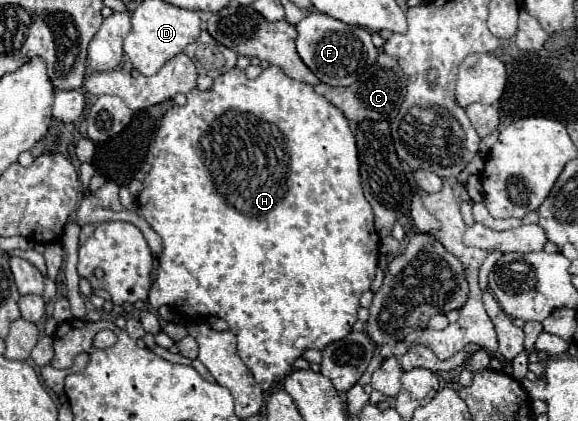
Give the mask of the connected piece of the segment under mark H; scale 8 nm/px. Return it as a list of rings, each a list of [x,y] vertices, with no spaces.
[[[270,65],[256,79],[248,79],[246,73],[238,67],[226,71],[224,75],[214,79],[210,91],[194,89],[188,95],[186,105],[170,107],[162,121],[160,129],[148,149],[146,161],[150,163],[150,171],[144,179],[144,189],[138,195],[138,209],[142,217],[152,225],[152,229],[164,241],[164,253],[158,263],[156,281],[148,293],[148,303],[152,309],[160,309],[162,305],[170,305],[172,309],[187,313],[187,308],[198,317],[218,315],[230,325],[230,331],[238,339],[238,355],[252,371],[254,379],[266,391],[274,381],[286,377],[292,371],[292,363],[306,349],[322,349],[326,343],[338,341],[346,337],[356,323],[358,299],[364,291],[370,289],[376,263],[378,263],[378,233],[374,229],[374,215],[370,203],[366,201],[360,185],[360,161],[356,149],[356,137],[350,129],[350,121],[342,115],[338,107],[334,107],[326,97],[318,95],[312,85],[290,79],[282,73],[280,67]]]

